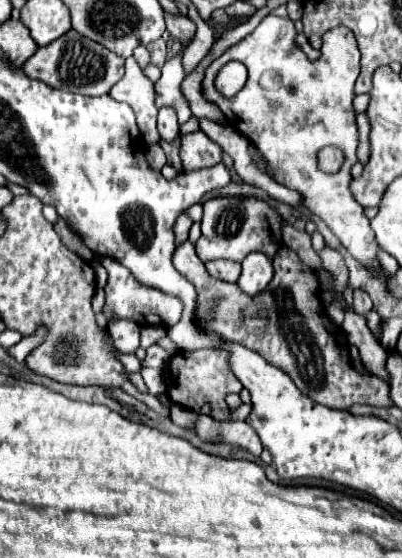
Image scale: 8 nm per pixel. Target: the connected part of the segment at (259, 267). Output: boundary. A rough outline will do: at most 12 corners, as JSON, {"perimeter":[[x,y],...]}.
{"perimeter":[[261,253],[243,259],[239,289],[251,297],[265,291],[273,277]]}

